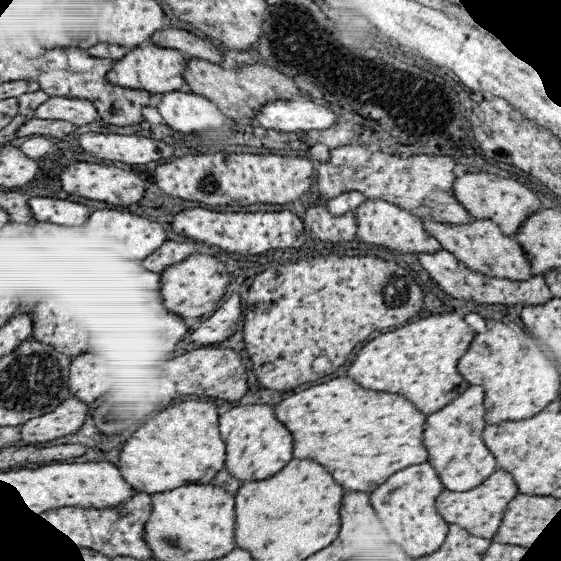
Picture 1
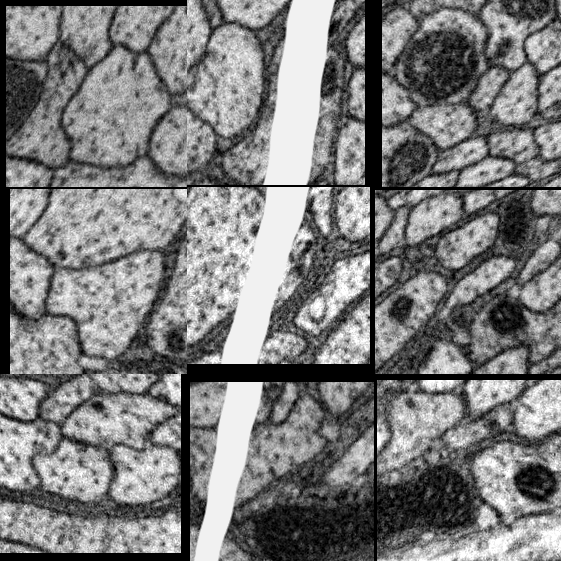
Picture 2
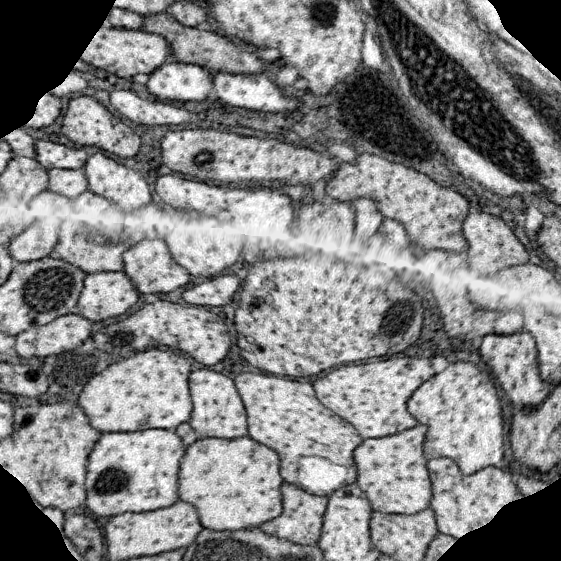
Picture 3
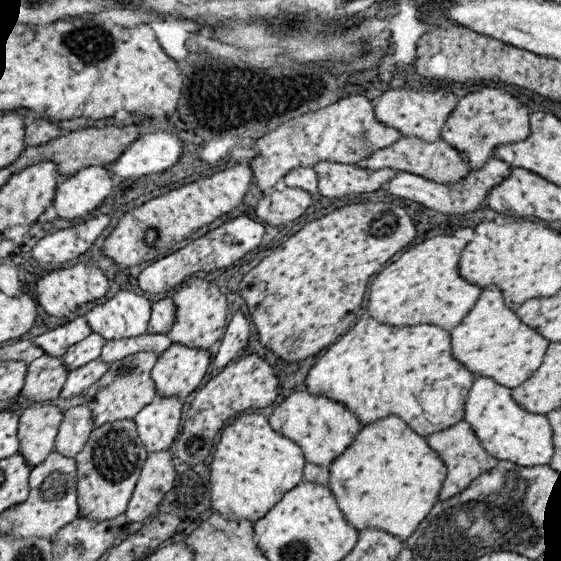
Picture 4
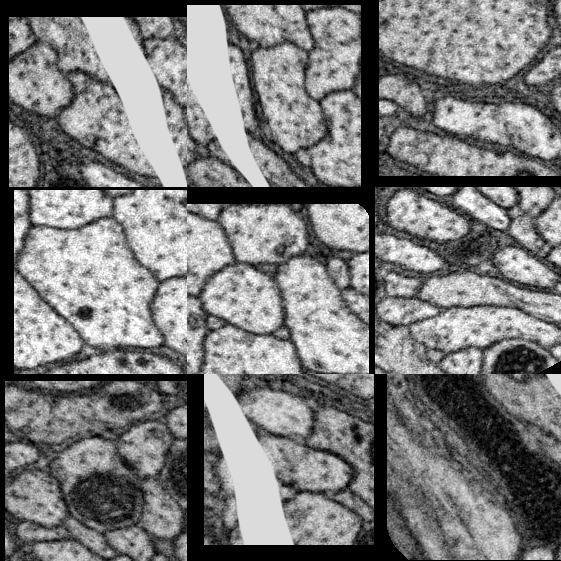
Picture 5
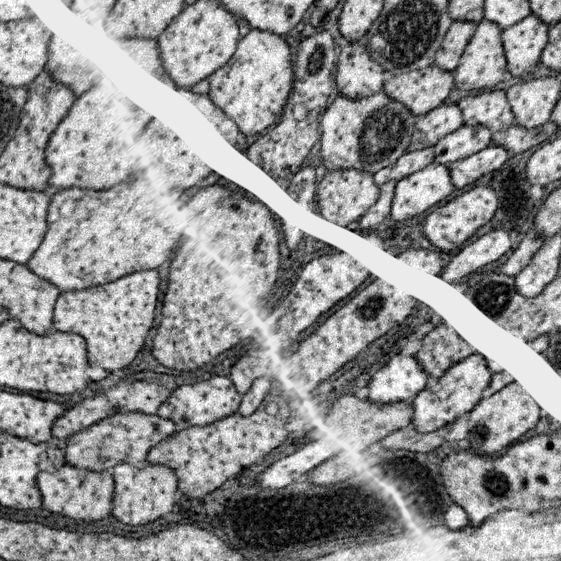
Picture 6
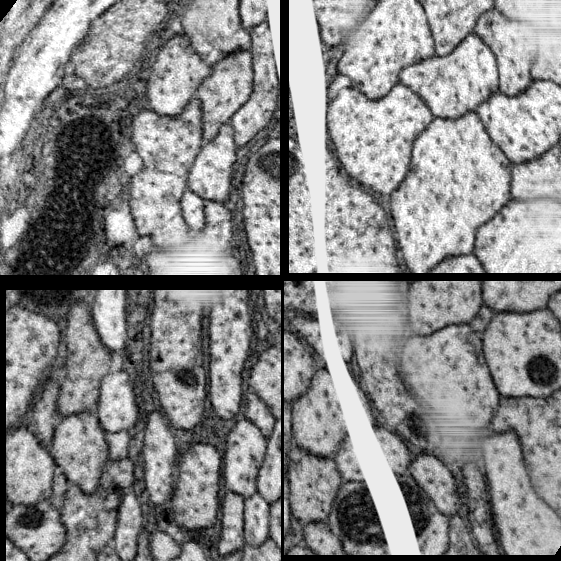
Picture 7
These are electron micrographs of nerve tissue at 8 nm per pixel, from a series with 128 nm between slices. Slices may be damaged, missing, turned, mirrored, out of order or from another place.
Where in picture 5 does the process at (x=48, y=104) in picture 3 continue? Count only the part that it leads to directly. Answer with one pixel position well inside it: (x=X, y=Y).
(x=518, y=266)

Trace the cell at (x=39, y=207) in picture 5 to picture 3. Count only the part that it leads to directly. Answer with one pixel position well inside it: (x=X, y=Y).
(x=347, y=546)

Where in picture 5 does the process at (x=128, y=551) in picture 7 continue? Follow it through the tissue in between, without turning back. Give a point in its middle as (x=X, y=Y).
(x=394, y=311)

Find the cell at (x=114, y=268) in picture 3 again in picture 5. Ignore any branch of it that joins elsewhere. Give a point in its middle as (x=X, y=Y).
(x=162, y=517)

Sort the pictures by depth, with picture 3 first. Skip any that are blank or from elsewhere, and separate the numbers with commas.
3, 4, 7, 1, 2, 6, 5

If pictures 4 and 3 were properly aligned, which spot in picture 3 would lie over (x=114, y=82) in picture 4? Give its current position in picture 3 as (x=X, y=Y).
(x=297, y=23)

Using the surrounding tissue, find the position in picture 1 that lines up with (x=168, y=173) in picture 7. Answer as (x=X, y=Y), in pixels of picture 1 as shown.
(x=383, y=179)

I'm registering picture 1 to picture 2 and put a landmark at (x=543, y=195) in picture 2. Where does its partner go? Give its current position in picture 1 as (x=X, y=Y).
(x=19, y=180)

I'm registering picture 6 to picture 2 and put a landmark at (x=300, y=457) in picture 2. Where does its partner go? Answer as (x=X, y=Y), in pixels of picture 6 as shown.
(x=277, y=447)

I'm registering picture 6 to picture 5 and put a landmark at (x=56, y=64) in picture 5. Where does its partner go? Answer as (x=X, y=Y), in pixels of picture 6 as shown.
(x=124, y=470)

